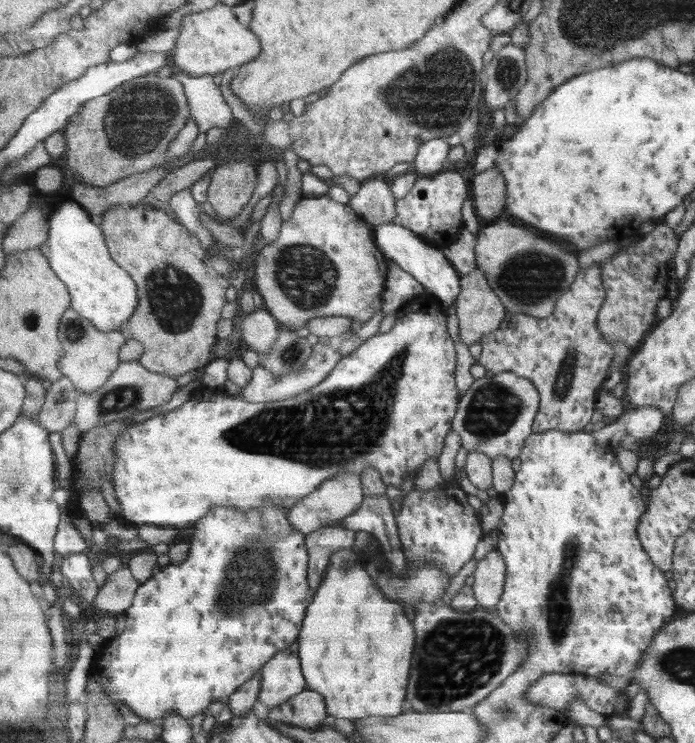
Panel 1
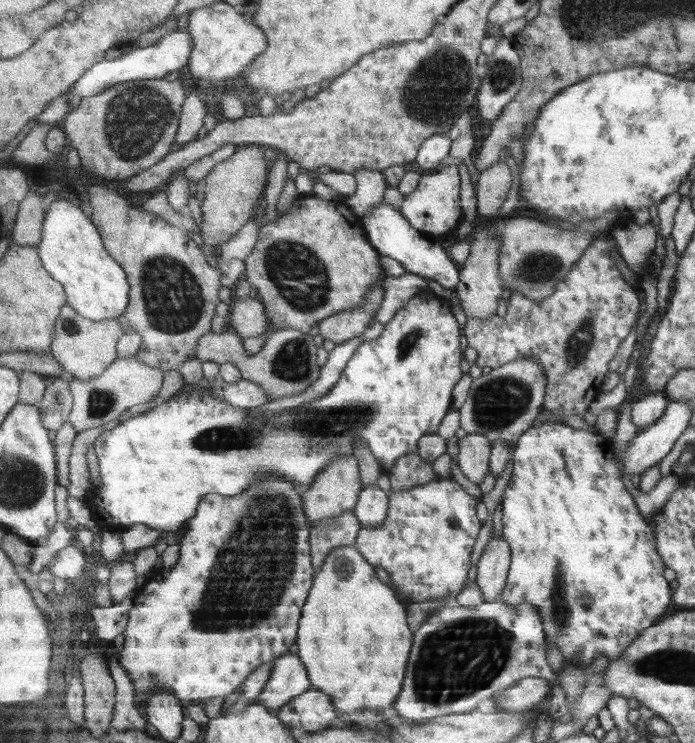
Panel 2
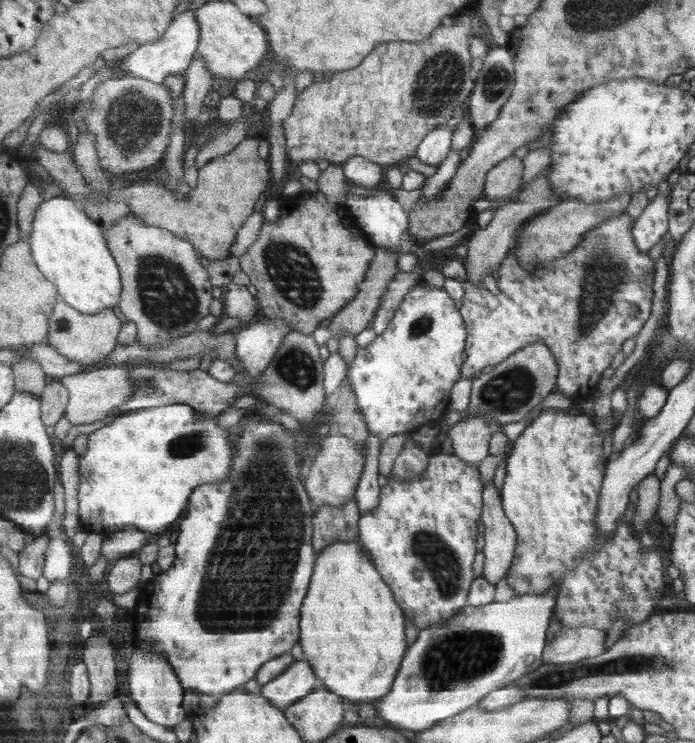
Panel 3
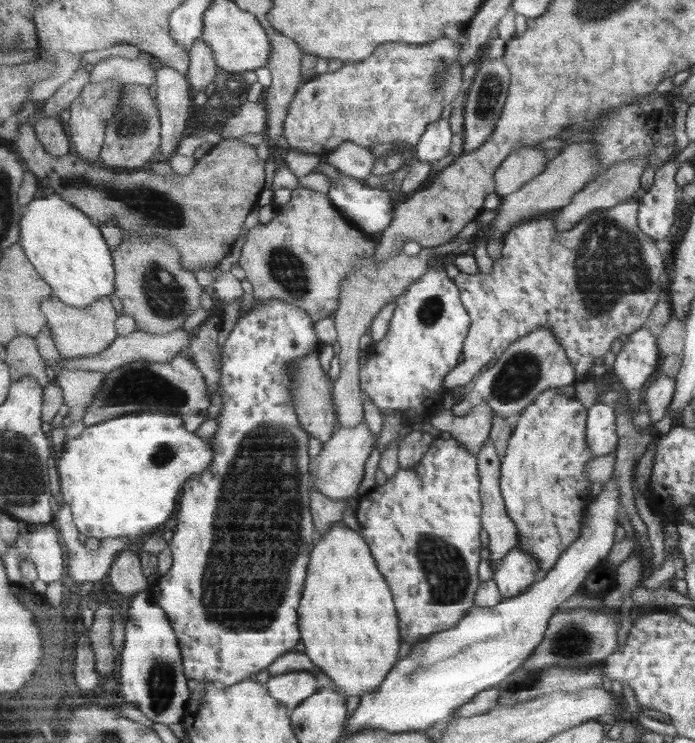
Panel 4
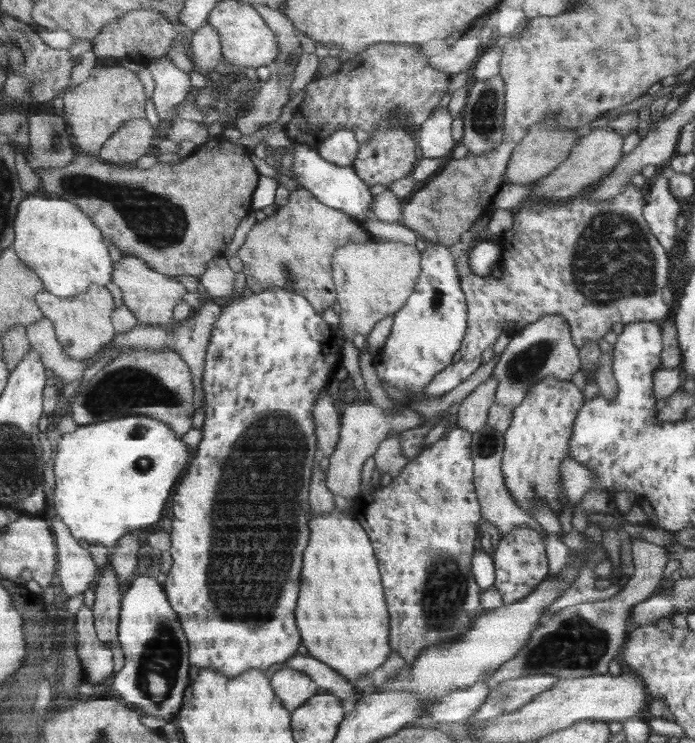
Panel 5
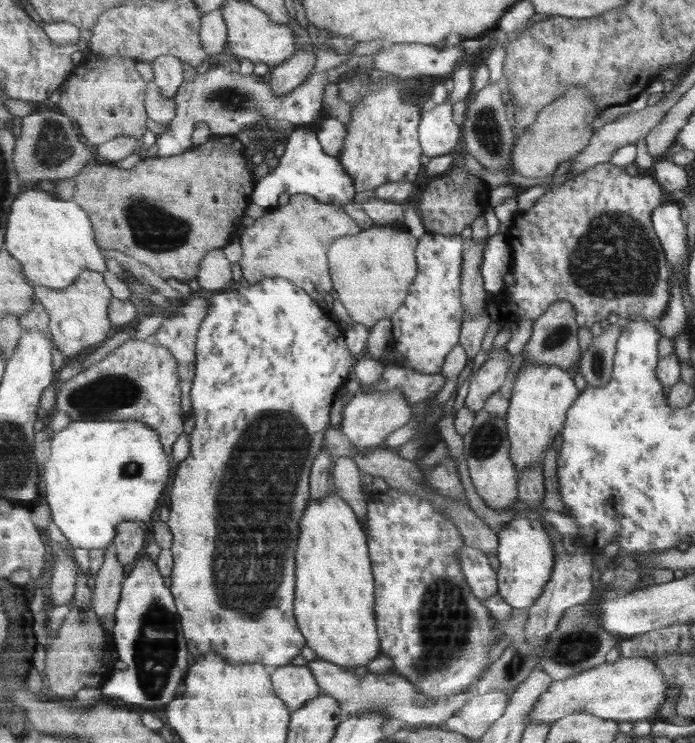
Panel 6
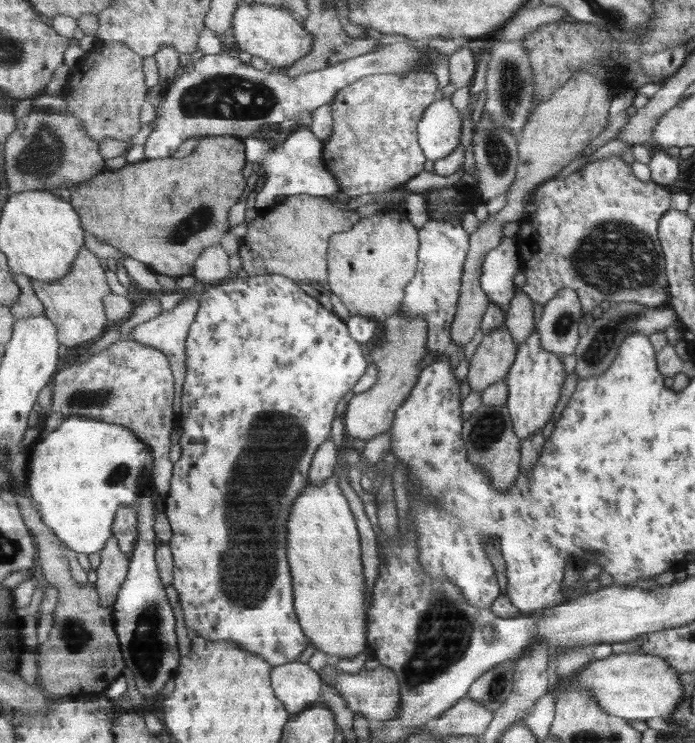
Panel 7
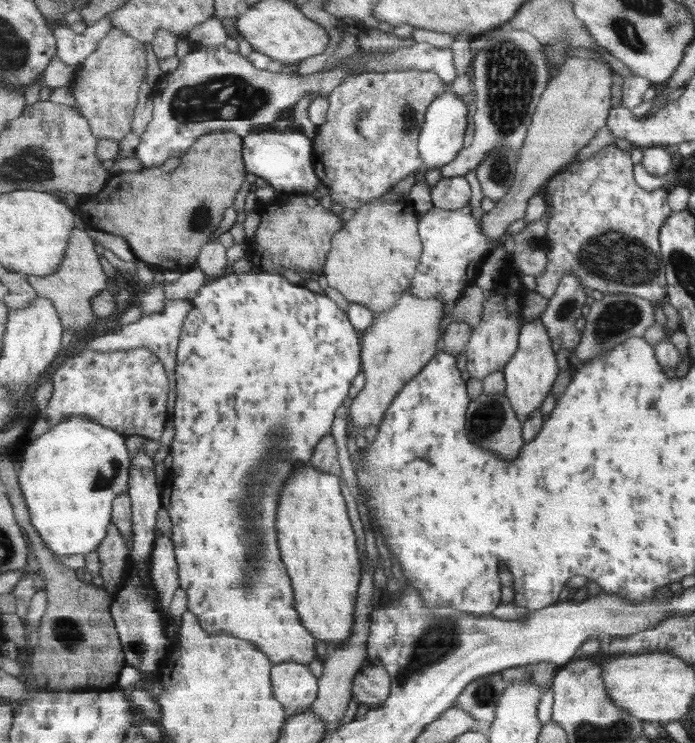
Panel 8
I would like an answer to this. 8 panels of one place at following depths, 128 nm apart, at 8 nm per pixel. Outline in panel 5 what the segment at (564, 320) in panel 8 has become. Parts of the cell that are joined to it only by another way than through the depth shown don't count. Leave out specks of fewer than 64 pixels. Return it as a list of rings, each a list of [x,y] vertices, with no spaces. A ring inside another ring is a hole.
[[[543,315],[535,322],[525,325],[521,331],[510,336],[509,342],[507,342],[507,345],[500,353],[500,359],[490,373],[490,376],[494,376],[498,382],[495,392],[496,403],[512,409],[521,402],[521,399],[525,396],[529,387],[533,386],[534,382],[539,382],[539,380],[546,376],[569,381],[571,375],[580,369],[577,351],[578,349],[571,342],[569,325],[562,316]]]

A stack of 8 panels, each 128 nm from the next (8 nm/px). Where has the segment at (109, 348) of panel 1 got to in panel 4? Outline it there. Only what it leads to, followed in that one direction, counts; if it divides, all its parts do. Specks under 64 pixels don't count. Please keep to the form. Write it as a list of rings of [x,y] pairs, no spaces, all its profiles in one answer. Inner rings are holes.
[[[52,296],[42,303],[42,312],[47,317],[48,327],[59,352],[67,358],[83,358],[99,354],[108,349],[119,335],[116,329],[117,310],[113,308],[109,297],[101,297],[92,306],[79,309]]]

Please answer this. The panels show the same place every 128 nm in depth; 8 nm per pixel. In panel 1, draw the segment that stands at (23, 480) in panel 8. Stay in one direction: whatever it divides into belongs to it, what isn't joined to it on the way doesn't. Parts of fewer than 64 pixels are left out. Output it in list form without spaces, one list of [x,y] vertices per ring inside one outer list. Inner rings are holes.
[[[410,305],[409,308],[401,311],[391,332],[387,332],[387,334],[378,333],[368,338],[363,344],[359,345],[355,352],[343,357],[334,368],[334,372],[323,382],[320,382],[318,386],[303,391],[290,399],[268,403],[252,403],[238,397],[231,397],[224,390],[211,390],[201,384],[192,393],[191,398],[179,408],[173,409],[165,415],[151,416],[143,423],[133,423],[117,439],[117,445],[115,445],[118,456],[116,457],[113,487],[115,488],[116,500],[120,505],[120,513],[116,514],[116,517],[134,526],[151,524],[163,528],[178,529],[185,528],[193,522],[199,522],[209,514],[214,506],[232,506],[245,511],[265,506],[268,500],[274,500],[274,502],[280,500],[280,502],[284,502],[285,506],[292,507],[311,493],[315,493],[323,482],[331,480],[338,474],[353,472],[363,475],[369,467],[379,470],[385,484],[392,484],[399,488],[408,474],[418,472],[430,458],[441,456],[443,438],[447,436],[449,424],[452,424],[451,418],[456,414],[455,408],[457,408],[459,396],[457,396],[457,390],[453,386],[455,352],[453,352],[453,344],[451,344],[447,332],[445,332],[445,314],[441,312],[441,309],[424,310],[423,308],[423,310],[416,311]]]

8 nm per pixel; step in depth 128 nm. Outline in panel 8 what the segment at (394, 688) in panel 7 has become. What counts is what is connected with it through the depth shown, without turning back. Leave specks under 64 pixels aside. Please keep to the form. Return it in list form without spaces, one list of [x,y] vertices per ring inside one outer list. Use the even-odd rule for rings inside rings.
[[[367,664],[357,674],[354,681],[354,700],[357,704],[366,704],[369,709],[377,709],[391,694],[392,678],[380,664]]]

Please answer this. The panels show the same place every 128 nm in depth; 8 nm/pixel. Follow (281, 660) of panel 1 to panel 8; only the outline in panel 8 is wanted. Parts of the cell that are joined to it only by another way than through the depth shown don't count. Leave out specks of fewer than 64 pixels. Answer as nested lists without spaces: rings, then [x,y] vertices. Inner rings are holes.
[[[297,662],[275,665],[272,684],[277,700],[289,717],[310,711],[320,692],[318,679],[309,666]]]

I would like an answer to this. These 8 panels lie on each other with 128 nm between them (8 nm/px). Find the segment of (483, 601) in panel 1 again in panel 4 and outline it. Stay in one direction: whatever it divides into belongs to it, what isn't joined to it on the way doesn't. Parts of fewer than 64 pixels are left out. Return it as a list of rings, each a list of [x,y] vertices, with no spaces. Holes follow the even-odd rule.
[[[490,438],[477,451],[476,462],[479,464],[480,476],[480,497],[483,503],[483,512],[481,513],[481,526],[484,526],[485,534],[488,536],[487,550],[489,551],[488,562],[491,563],[491,569],[504,560],[505,554],[511,550],[518,541],[517,529],[511,519],[507,516],[504,499],[500,494],[500,459],[493,446],[493,440]]]

